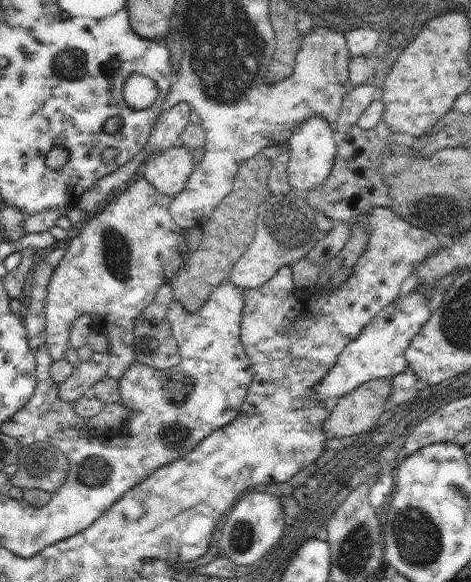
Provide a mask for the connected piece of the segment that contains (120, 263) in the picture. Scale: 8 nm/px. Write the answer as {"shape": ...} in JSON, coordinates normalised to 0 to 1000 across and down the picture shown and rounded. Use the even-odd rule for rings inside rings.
{"shape":[[[297,301],[217,366],[197,375],[185,373],[168,392],[155,397],[142,433],[110,469],[100,493],[96,574],[98,591],[115,622],[138,617],[140,601],[149,596],[153,555],[183,531],[208,531],[204,538],[212,538],[217,548],[229,545],[234,627],[227,644],[255,651],[287,622],[282,569],[289,545],[325,515],[340,490],[365,486],[380,459],[395,452],[395,395],[374,387],[361,368],[367,340],[340,332]]]}

